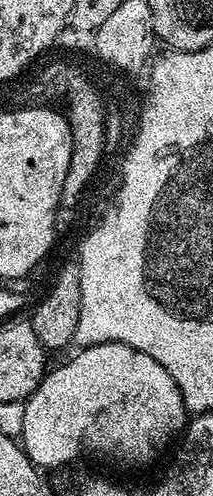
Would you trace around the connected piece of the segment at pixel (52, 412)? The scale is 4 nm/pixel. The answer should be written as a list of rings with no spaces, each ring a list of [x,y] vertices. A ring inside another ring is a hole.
[[[94,343],[92,347],[85,347],[76,350],[76,352],[72,359],[65,360],[60,367],[52,366],[44,375],[43,380],[39,382],[39,388],[23,403],[25,421],[23,422],[21,446],[36,467],[40,469],[63,467],[66,463],[73,462],[82,451],[87,450],[108,451],[113,458],[124,459],[127,463],[147,463],[158,451],[163,451],[170,445],[171,438],[175,434],[176,438],[186,428],[189,422],[189,412],[185,404],[183,404],[181,389],[177,389],[177,381],[173,381],[173,377],[169,377],[169,373],[165,373],[165,365],[153,361],[153,357],[149,357],[149,353],[145,353],[141,349],[133,349],[124,343]]]

